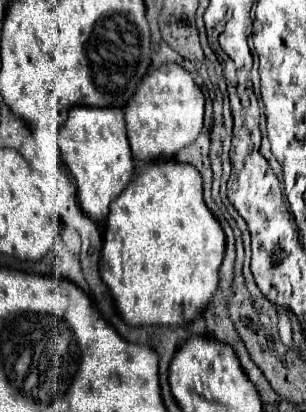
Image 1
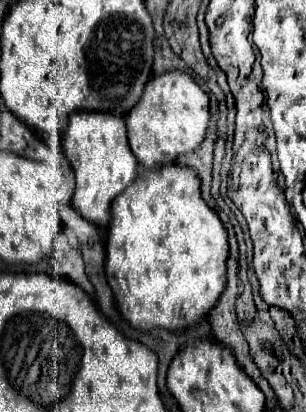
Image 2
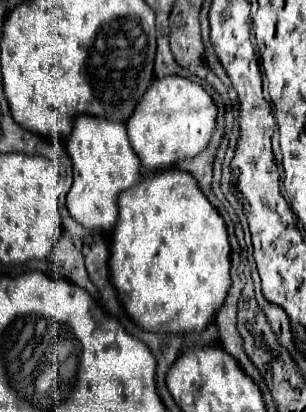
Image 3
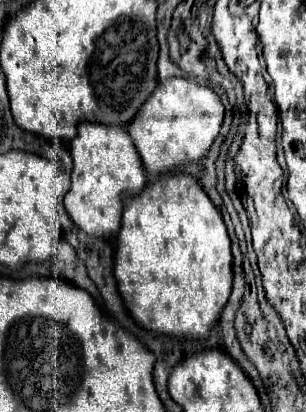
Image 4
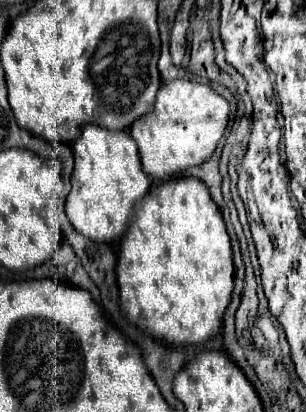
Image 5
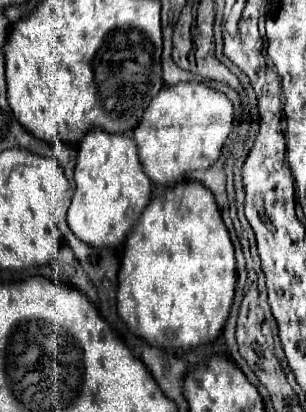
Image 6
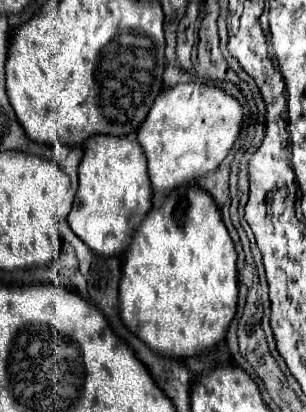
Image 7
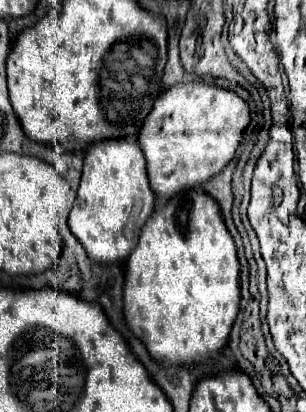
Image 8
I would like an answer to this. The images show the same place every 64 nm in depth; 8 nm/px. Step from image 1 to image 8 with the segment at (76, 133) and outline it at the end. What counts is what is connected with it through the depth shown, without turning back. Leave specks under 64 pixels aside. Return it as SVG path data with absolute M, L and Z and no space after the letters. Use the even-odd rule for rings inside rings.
M126 138L94 142L86 152L80 188L68 216L68 226L84 244L88 256L96 262L124 260L132 252L140 228L152 210L154 192L148 184L146 160L138 142Z

